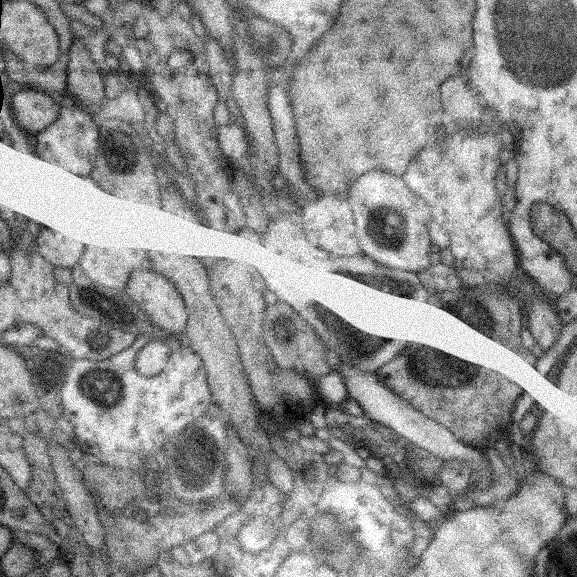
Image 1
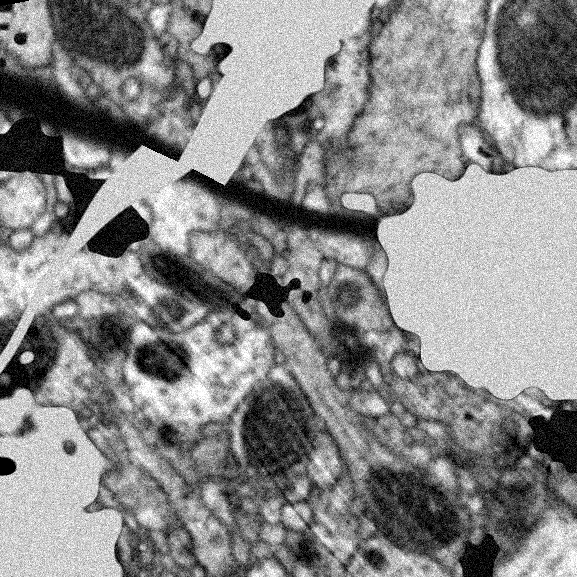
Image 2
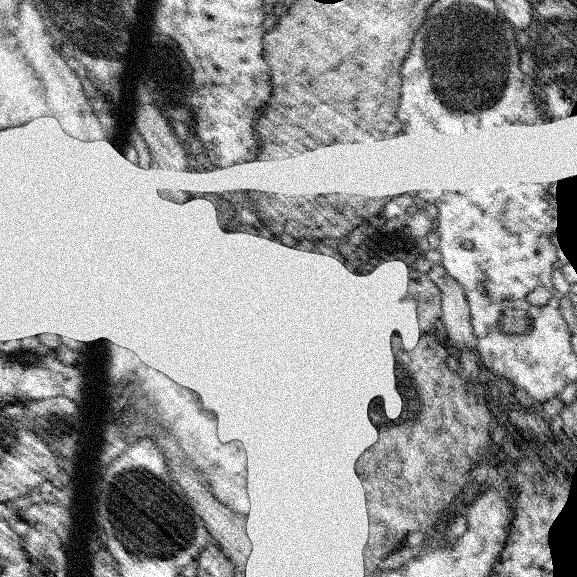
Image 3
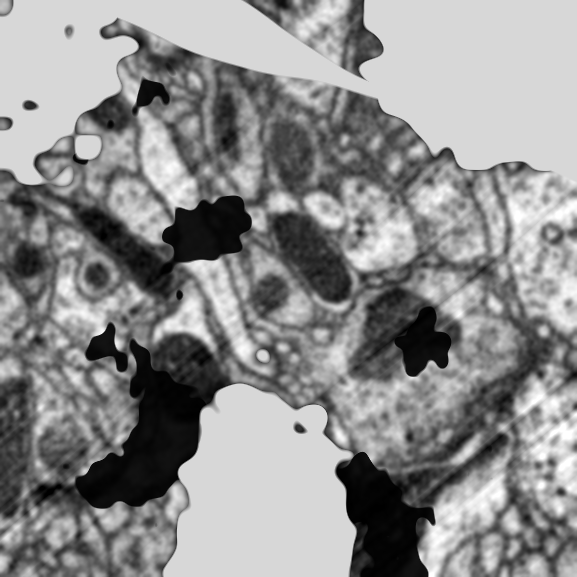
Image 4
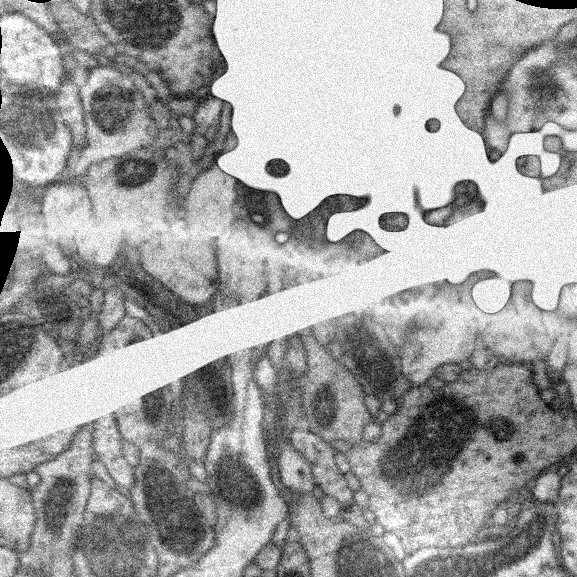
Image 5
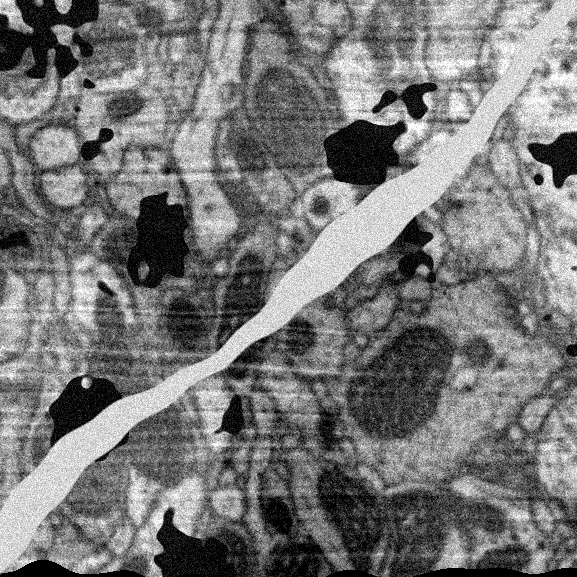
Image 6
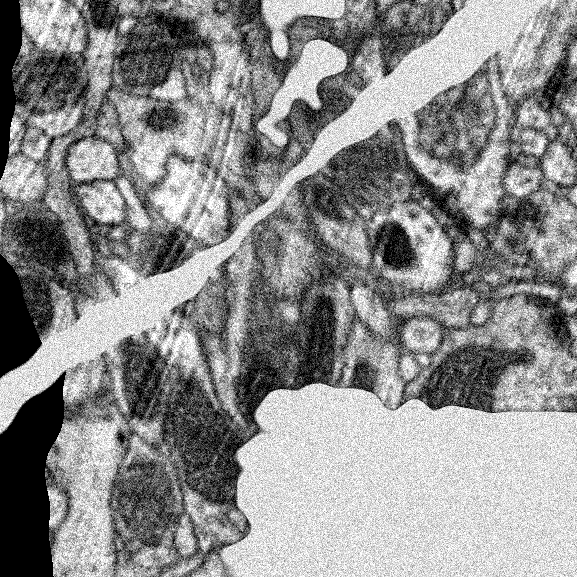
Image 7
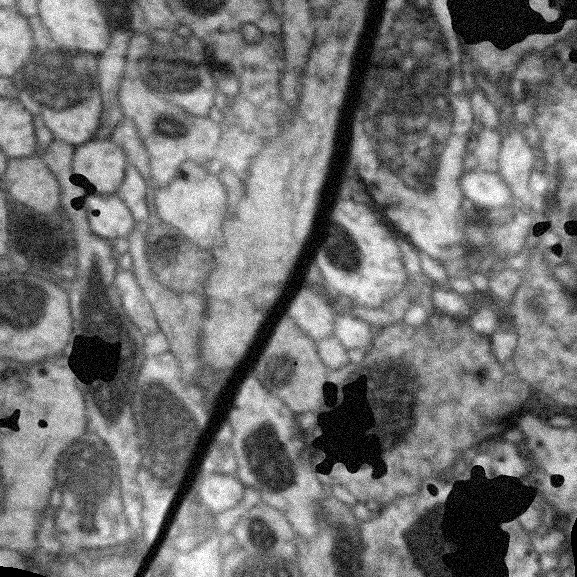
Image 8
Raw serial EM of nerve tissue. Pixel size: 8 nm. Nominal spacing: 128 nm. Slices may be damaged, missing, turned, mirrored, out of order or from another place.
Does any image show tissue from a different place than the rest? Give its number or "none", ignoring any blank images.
none

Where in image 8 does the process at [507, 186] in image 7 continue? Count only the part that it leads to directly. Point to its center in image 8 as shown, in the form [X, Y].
[485, 189]

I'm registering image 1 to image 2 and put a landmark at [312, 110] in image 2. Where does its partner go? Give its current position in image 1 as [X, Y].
[288, 53]

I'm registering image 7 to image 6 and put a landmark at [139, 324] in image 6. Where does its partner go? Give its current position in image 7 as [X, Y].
[215, 369]

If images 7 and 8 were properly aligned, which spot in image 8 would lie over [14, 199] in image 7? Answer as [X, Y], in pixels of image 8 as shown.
[24, 207]

